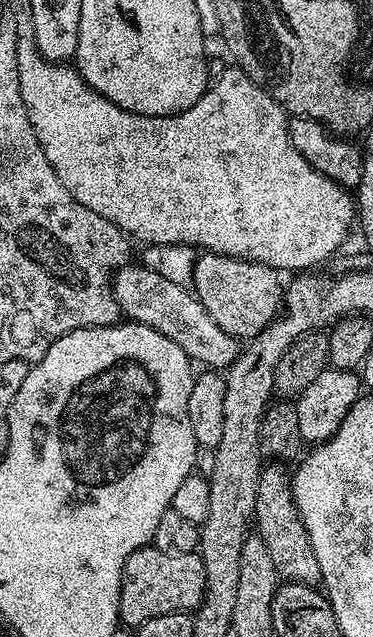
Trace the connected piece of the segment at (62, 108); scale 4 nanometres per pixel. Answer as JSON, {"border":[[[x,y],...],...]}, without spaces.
{"border":[[[29,26],[20,31],[17,40],[17,76],[21,84],[21,100],[25,100],[25,112],[29,116],[29,124],[33,124],[33,132],[45,152],[45,156],[49,160],[53,172],[57,172],[57,180],[61,180],[61,184],[65,184],[65,188],[69,188],[69,196],[73,196],[73,200],[77,200],[77,204],[85,204],[85,208],[97,212],[97,216],[105,216],[105,220],[112,222],[118,230],[122,230],[136,243],[138,243],[137,241],[143,242],[142,244],[147,246],[185,244],[208,254],[243,258],[247,262],[260,262],[280,272],[286,272],[286,270],[307,272],[315,268],[318,262],[325,261],[330,254],[337,253],[339,245],[346,240],[351,225],[353,227],[356,225],[356,199],[352,195],[350,198],[347,195],[350,193],[333,180],[329,180],[329,176],[312,168],[309,160],[305,160],[305,156],[301,156],[301,152],[297,152],[297,148],[293,148],[293,140],[289,140],[287,111],[241,69],[228,68],[223,76],[208,85],[201,100],[197,100],[197,104],[193,104],[193,108],[189,108],[185,112],[169,116],[153,116],[152,118],[140,114],[130,114],[125,108],[113,104],[105,96],[101,96],[96,90],[89,88],[74,65],[50,62],[47,58],[43,58],[35,43],[33,30]]]}

